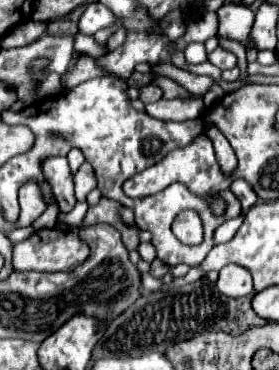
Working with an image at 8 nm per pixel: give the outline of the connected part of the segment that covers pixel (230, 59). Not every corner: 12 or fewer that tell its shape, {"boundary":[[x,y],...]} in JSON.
{"boundary":[[219,46],[207,60],[221,70],[235,68],[237,56]]}

